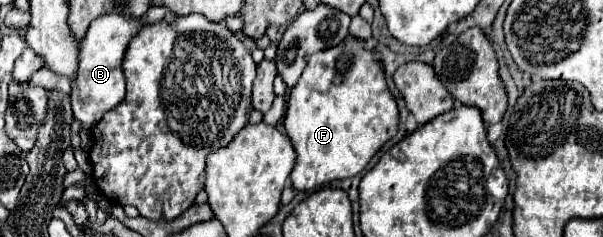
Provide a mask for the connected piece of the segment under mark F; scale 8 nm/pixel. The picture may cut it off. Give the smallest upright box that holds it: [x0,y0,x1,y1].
[282,37,398,191]

